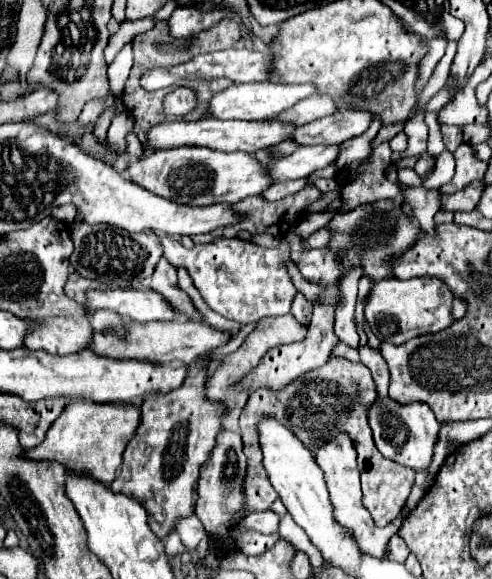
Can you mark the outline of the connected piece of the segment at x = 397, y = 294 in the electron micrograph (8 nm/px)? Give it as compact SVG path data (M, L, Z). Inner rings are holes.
M392 277L392 279L374 283L364 317L370 323L372 333L382 343L400 345L408 339L428 335L428 333L438 333L446 329L452 323L450 309L452 309L452 293L442 281L426 279L426 277L400 281Z

